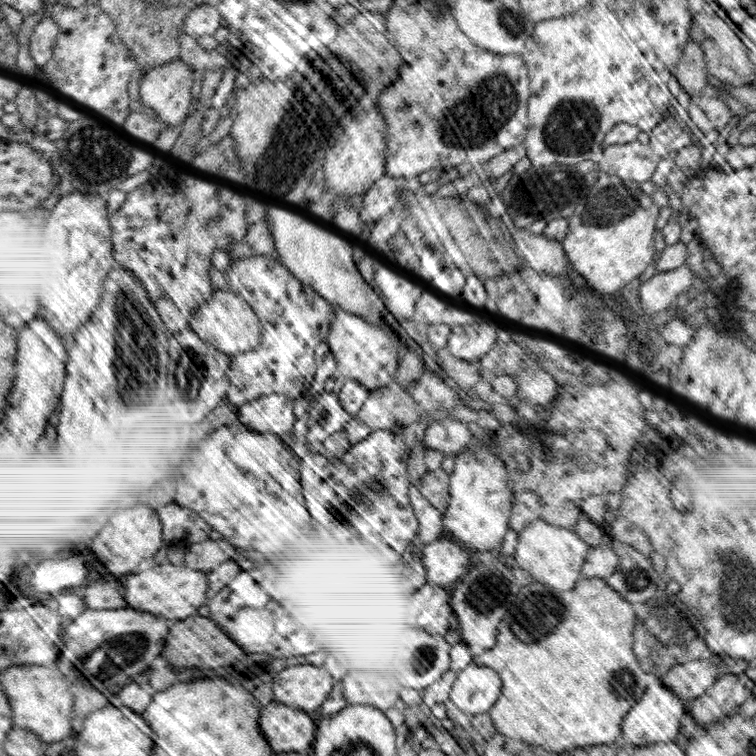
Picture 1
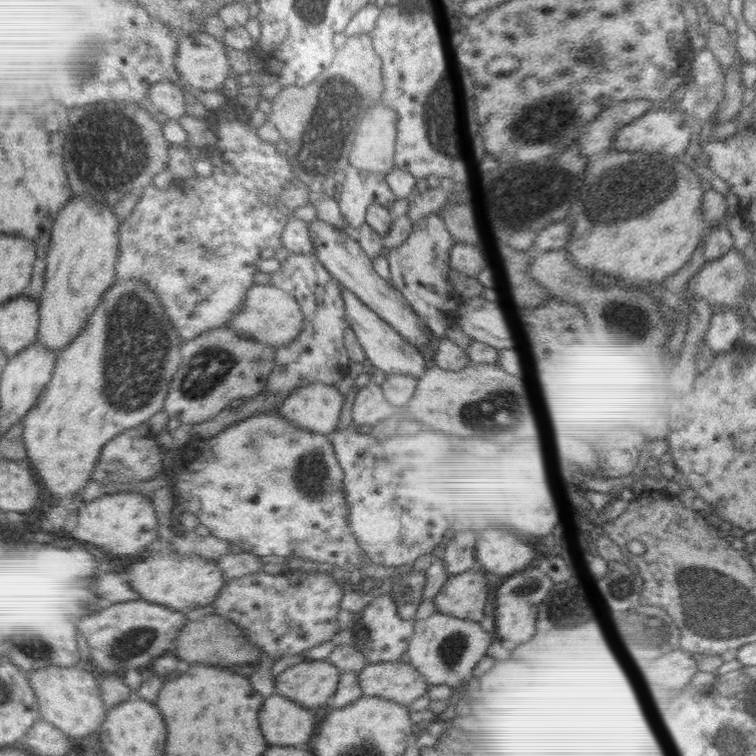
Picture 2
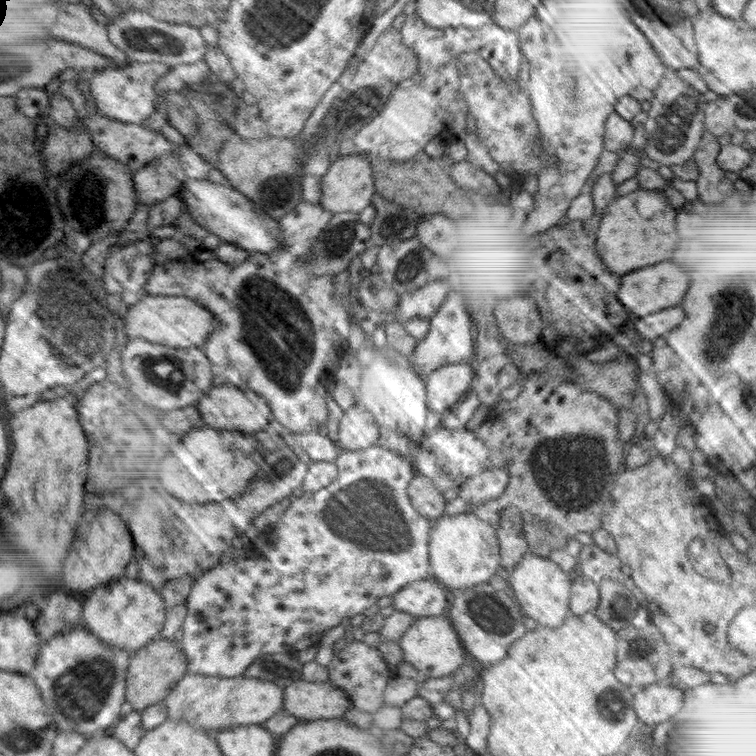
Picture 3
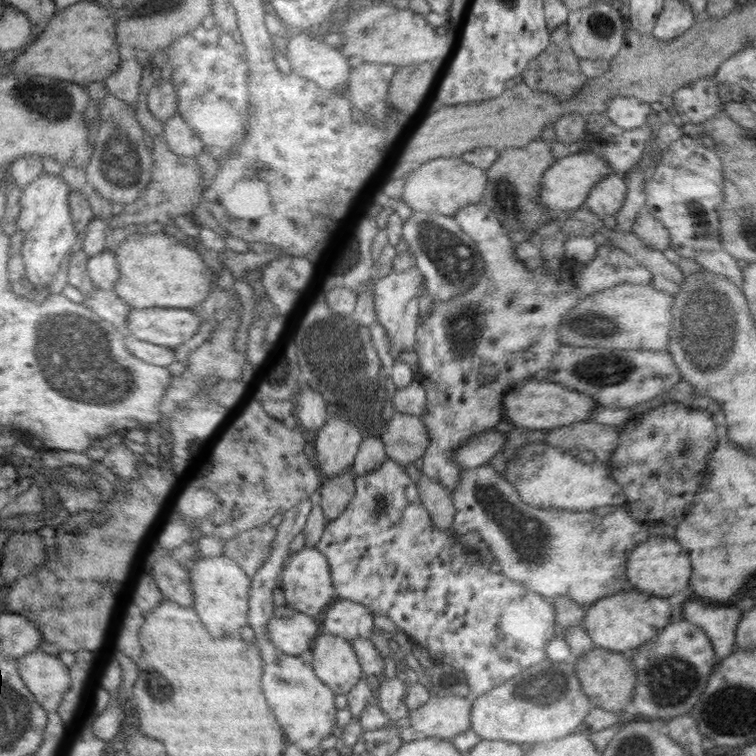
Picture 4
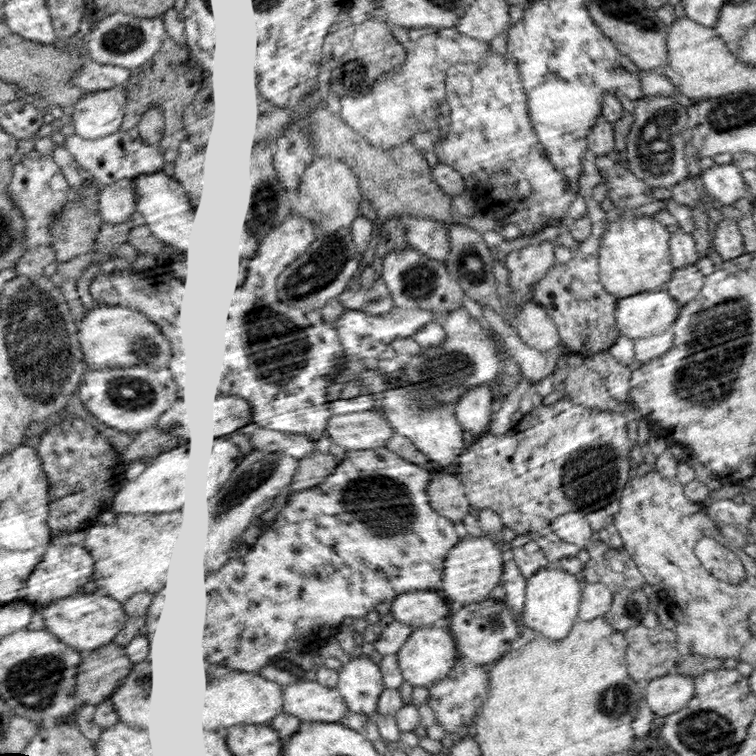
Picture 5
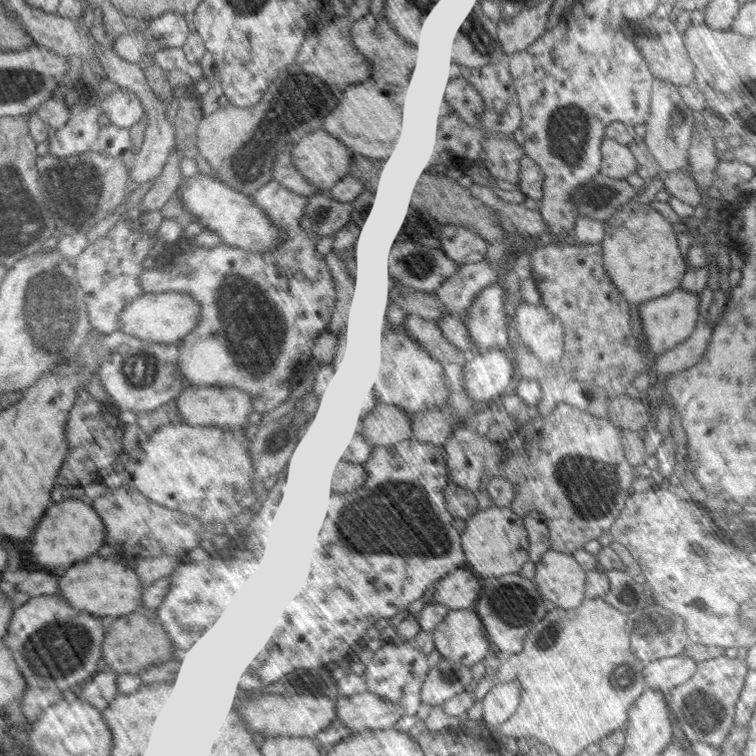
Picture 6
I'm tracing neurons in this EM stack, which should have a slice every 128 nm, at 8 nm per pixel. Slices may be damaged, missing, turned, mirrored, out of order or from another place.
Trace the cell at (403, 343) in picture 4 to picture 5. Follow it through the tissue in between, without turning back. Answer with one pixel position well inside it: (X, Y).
(364, 336)

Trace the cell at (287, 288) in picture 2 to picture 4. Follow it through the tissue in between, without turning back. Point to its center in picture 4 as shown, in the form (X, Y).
(466, 352)

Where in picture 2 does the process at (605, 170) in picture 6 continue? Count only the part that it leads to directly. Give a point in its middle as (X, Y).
(659, 131)

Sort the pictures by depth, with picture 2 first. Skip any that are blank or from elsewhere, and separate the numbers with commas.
2, 1, 6, 3, 5, 4

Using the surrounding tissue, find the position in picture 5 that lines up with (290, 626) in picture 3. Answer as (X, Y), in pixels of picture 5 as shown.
(301, 621)

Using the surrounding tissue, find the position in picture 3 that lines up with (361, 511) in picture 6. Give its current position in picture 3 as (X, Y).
(343, 504)

